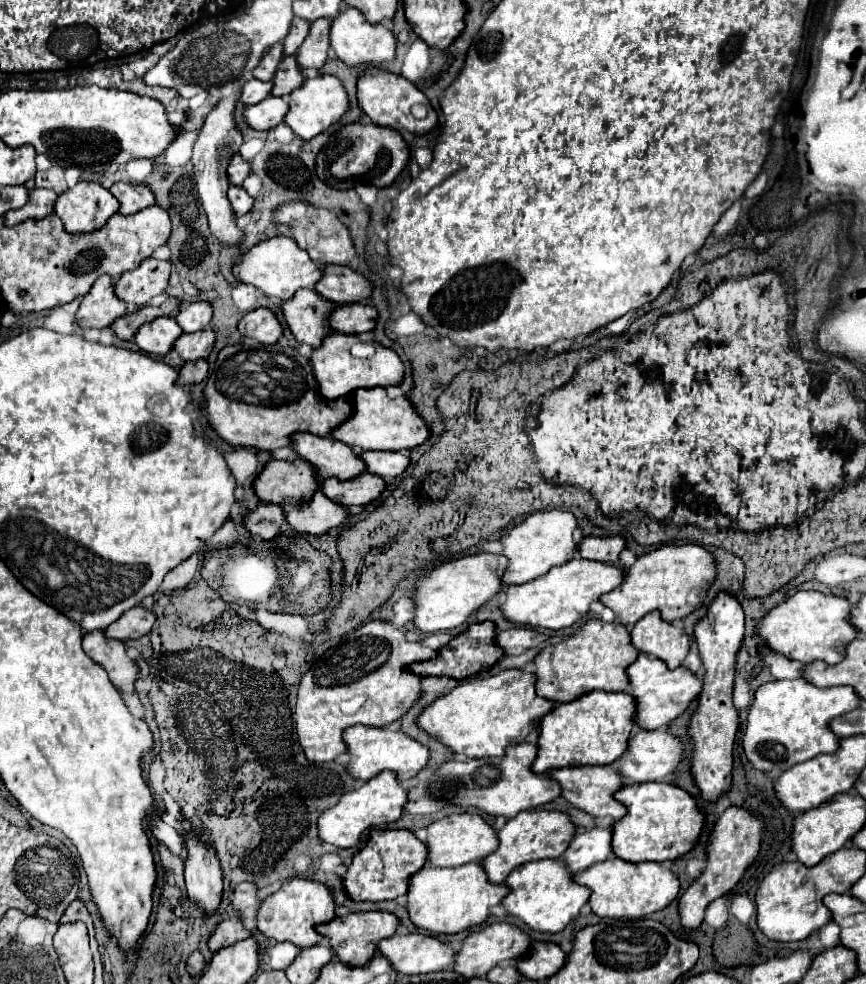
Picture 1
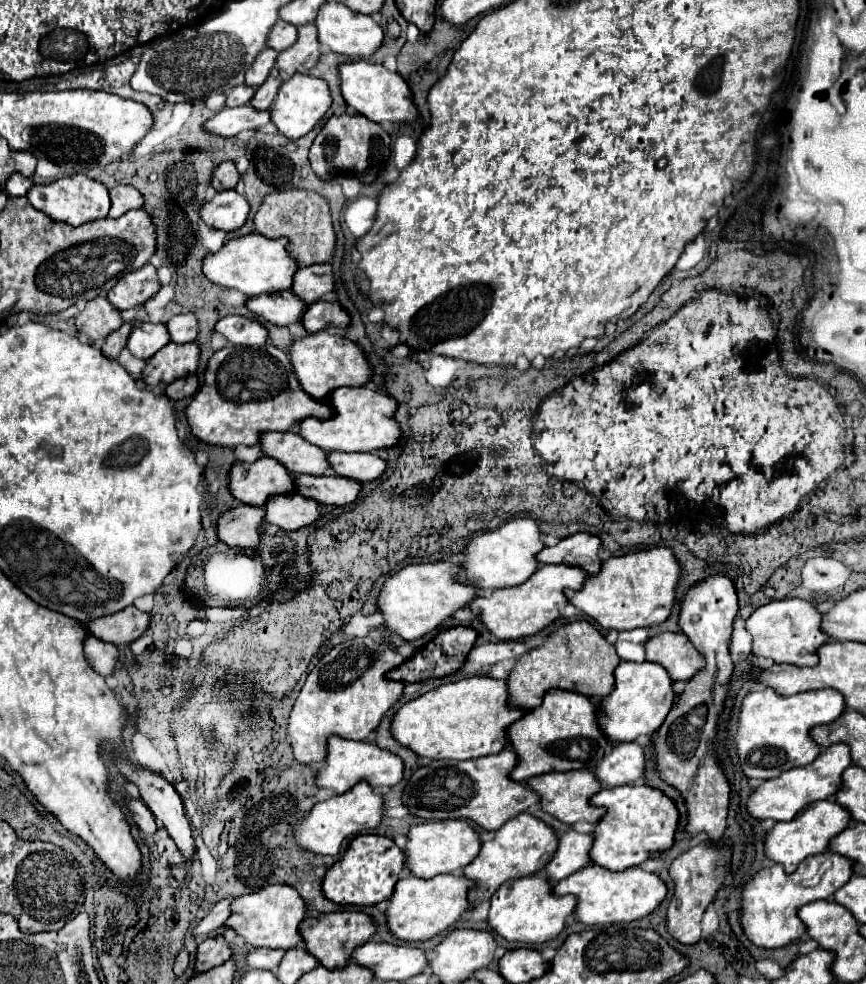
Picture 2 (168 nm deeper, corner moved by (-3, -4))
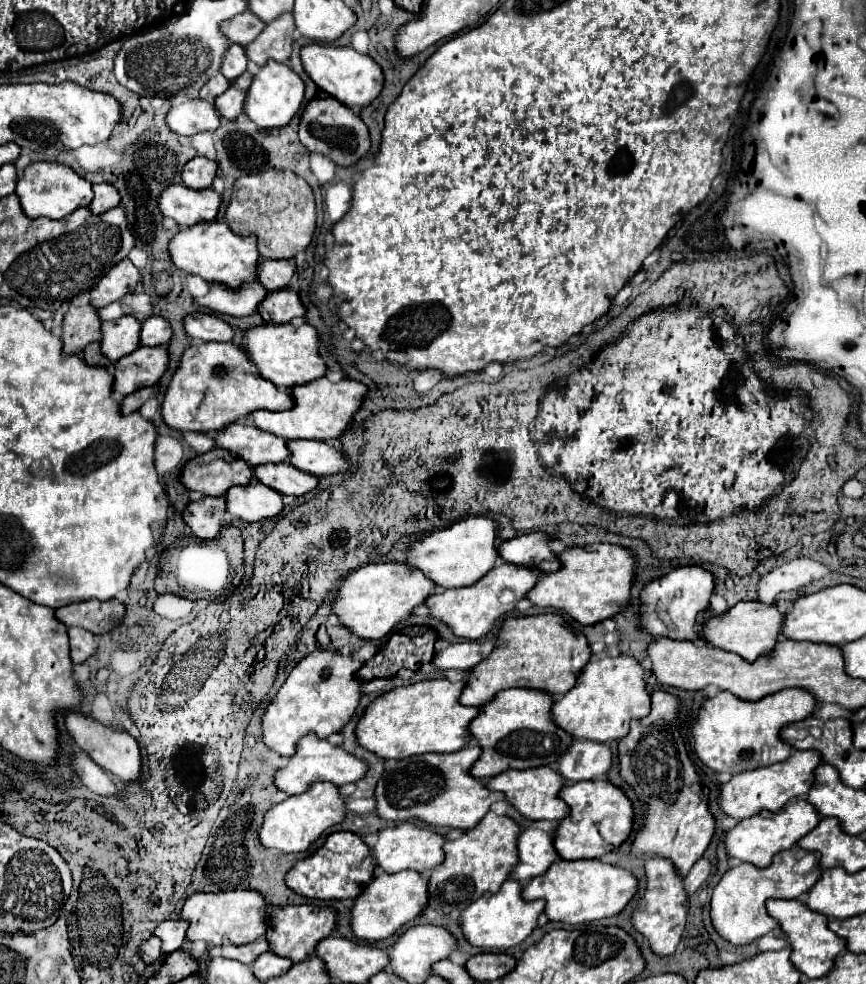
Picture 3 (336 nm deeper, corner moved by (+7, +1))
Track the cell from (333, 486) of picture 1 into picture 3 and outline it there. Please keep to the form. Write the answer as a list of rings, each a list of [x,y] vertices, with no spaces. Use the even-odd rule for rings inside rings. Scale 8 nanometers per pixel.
[[[289,463],[257,465],[257,467],[253,467],[253,471],[261,483],[269,485],[271,489],[277,489],[283,495],[301,497],[319,487],[319,477],[315,477],[311,473],[303,473]]]

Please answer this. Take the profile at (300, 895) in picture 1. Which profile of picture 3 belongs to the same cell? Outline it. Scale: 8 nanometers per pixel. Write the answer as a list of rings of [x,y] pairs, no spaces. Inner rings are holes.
[[[219,891],[195,893],[185,901],[181,917],[189,921],[187,939],[207,941],[213,945],[245,945],[265,937],[269,929],[269,903],[261,891]]]

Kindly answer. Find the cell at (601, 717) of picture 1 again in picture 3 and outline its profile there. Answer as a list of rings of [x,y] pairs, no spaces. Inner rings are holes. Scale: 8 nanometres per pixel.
[[[507,689],[481,707],[481,713],[469,729],[479,741],[483,755],[477,759],[471,773],[479,779],[491,779],[509,769],[555,765],[563,751],[573,745],[575,737],[553,723],[551,707],[553,697],[541,689]]]

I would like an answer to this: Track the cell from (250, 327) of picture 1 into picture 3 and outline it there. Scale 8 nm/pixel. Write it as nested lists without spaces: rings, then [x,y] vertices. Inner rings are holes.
[[[207,313],[187,315],[185,331],[189,337],[201,341],[233,341],[235,337],[235,329],[229,323]]]

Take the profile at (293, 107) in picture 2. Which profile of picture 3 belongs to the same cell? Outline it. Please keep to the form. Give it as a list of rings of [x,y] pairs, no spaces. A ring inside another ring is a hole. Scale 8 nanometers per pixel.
[[[271,61],[271,63],[265,63],[265,67],[261,67],[259,73],[255,73],[253,83],[247,91],[245,113],[261,129],[285,127],[299,111],[303,97],[305,97],[305,83],[301,81],[301,77],[289,65],[279,63],[279,61]]]

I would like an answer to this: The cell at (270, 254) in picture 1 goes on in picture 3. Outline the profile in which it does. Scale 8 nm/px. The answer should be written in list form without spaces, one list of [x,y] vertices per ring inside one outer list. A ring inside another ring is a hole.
[[[199,223],[187,231],[177,233],[169,243],[173,263],[189,273],[199,275],[205,281],[217,281],[227,287],[241,287],[247,281],[257,281],[257,267],[261,263],[261,253],[257,249],[255,235],[239,237],[235,235],[227,223]]]

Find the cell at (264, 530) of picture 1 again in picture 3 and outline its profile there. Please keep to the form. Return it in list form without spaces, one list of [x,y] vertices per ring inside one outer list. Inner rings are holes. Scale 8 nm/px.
[[[203,497],[199,501],[191,501],[183,511],[183,517],[199,539],[215,539],[223,527],[225,513],[225,497]]]

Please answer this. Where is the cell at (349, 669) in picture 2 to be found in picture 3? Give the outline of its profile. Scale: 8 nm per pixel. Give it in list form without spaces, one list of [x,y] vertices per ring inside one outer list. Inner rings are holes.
[[[327,649],[313,651],[301,659],[289,673],[277,697],[267,707],[263,717],[263,743],[281,757],[291,757],[295,755],[295,745],[303,735],[315,733],[325,739],[333,733],[339,733],[359,707],[363,683],[357,679],[357,671],[361,667],[363,663],[353,659],[351,653],[343,655]]]

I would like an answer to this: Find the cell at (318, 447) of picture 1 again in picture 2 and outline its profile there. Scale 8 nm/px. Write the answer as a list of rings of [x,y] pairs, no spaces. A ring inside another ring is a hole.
[[[267,432],[261,436],[265,456],[279,460],[291,474],[331,474],[327,452],[293,432]]]

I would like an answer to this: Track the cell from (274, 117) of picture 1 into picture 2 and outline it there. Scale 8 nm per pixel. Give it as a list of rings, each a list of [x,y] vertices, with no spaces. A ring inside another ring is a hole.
[[[237,106],[237,108],[223,108],[215,116],[203,122],[203,130],[215,136],[237,136],[243,130],[255,130],[263,124],[269,124],[269,112],[255,112],[251,106]]]

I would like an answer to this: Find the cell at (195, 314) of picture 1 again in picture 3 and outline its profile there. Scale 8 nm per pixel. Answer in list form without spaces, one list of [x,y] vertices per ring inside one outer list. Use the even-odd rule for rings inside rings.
[[[149,317],[141,327],[141,345],[167,345],[173,329],[165,317]]]

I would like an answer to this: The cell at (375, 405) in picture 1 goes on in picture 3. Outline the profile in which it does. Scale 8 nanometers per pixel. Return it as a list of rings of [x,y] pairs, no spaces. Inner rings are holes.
[[[327,377],[315,379],[307,385],[295,387],[291,391],[291,395],[295,399],[295,407],[291,411],[279,411],[279,413],[257,411],[255,415],[251,415],[251,421],[259,429],[269,431],[283,439],[315,439],[315,437],[321,437],[321,441],[339,439],[351,429],[353,417],[361,409],[361,403],[363,403],[367,391],[369,389],[363,383],[353,381],[353,379],[343,379],[339,383],[333,383]]]

